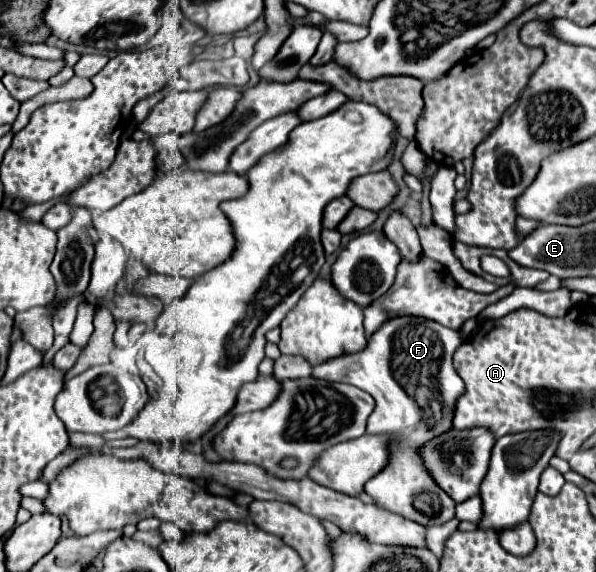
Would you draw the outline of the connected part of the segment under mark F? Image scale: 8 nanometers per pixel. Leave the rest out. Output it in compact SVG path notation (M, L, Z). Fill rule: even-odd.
M395 316L395 318L385 320L381 324L381 328L369 336L367 346L363 350L353 352L353 354L335 356L313 368L315 378L329 380L329 382L347 382L347 384L353 384L373 396L375 408L367 420L367 432L369 434L391 434L391 436L395 436L395 442L391 446L393 456L391 456L389 466L385 466L383 472L379 472L375 478L371 478L371 482L365 484L365 492L375 500L375 504L379 508L395 512L395 514L403 514L405 518L419 522L423 526L439 526L455 516L455 502L427 474L427 470L423 468L421 458L417 454L417 448L423 442L427 442L427 438L433 438L435 434L451 428L451 414L455 410L455 400L465 390L463 380L459 378L459 374L455 372L453 362L451 362L451 356L459 344L461 344L461 340L459 340L457 330L449 330L435 320L421 318L421 316ZM423 384L427 384L427 396L431 396L431 400L433 400L431 422L425 420L425 410L419 406L419 402L415 398L417 386L423 386Z

